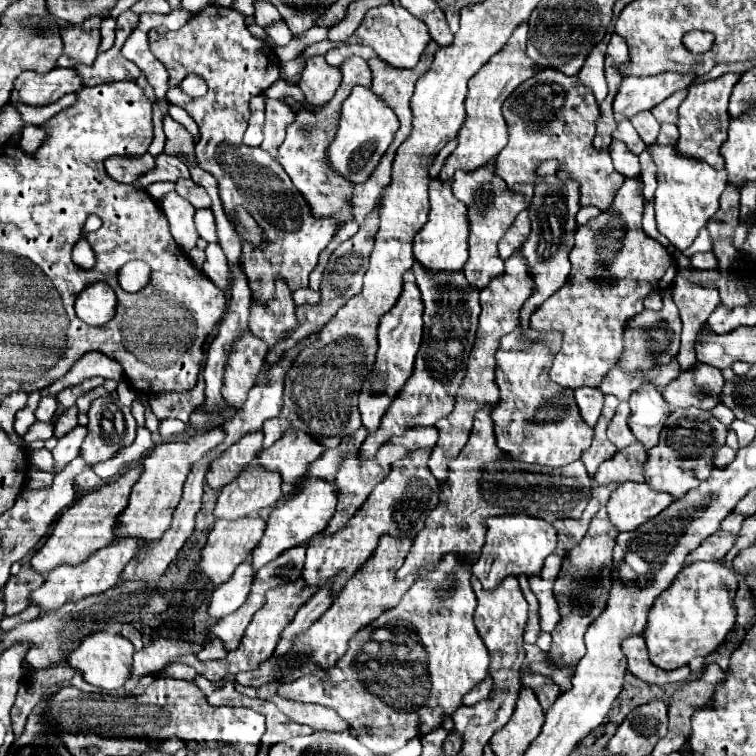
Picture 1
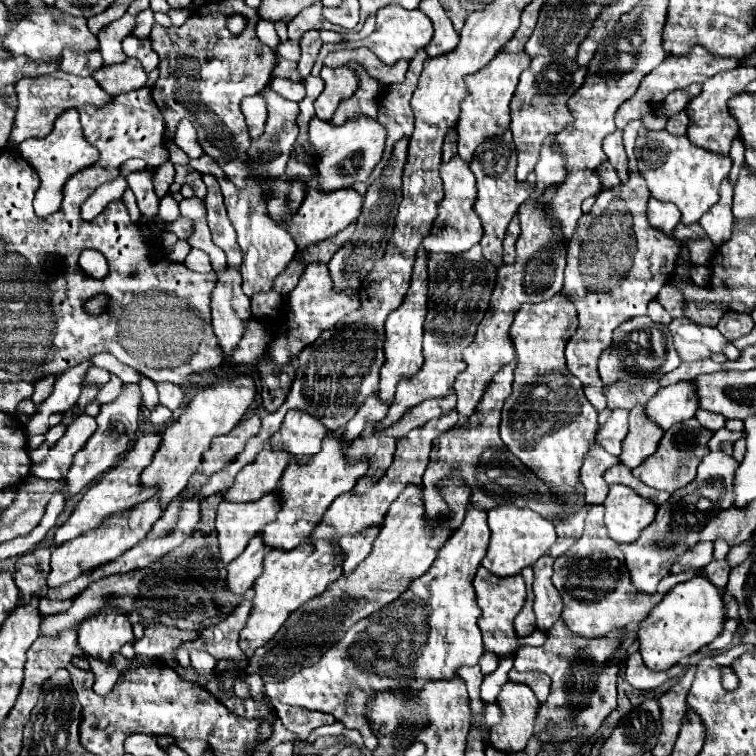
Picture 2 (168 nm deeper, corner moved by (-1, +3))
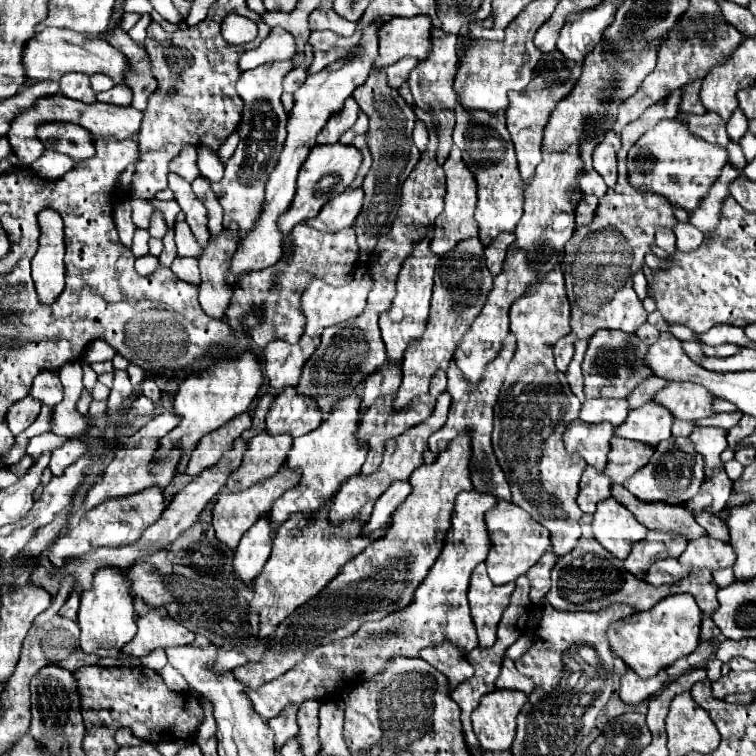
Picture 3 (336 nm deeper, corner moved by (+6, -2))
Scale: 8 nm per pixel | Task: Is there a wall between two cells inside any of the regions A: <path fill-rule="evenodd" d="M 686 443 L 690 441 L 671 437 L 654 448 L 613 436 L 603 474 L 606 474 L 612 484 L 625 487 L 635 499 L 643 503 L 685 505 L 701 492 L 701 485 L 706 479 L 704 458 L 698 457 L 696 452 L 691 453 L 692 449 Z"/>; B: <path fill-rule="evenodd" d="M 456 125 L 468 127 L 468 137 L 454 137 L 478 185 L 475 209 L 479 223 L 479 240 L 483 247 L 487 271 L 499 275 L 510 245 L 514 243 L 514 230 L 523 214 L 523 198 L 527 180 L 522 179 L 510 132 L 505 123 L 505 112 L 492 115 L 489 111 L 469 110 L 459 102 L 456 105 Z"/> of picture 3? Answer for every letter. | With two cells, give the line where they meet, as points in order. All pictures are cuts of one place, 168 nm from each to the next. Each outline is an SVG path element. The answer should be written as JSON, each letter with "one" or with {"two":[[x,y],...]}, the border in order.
{"A":{"two":[[655,448],[647,463],[635,471],[623,485]]},"B":{"two":[[513,232],[502,231],[483,247]]}}

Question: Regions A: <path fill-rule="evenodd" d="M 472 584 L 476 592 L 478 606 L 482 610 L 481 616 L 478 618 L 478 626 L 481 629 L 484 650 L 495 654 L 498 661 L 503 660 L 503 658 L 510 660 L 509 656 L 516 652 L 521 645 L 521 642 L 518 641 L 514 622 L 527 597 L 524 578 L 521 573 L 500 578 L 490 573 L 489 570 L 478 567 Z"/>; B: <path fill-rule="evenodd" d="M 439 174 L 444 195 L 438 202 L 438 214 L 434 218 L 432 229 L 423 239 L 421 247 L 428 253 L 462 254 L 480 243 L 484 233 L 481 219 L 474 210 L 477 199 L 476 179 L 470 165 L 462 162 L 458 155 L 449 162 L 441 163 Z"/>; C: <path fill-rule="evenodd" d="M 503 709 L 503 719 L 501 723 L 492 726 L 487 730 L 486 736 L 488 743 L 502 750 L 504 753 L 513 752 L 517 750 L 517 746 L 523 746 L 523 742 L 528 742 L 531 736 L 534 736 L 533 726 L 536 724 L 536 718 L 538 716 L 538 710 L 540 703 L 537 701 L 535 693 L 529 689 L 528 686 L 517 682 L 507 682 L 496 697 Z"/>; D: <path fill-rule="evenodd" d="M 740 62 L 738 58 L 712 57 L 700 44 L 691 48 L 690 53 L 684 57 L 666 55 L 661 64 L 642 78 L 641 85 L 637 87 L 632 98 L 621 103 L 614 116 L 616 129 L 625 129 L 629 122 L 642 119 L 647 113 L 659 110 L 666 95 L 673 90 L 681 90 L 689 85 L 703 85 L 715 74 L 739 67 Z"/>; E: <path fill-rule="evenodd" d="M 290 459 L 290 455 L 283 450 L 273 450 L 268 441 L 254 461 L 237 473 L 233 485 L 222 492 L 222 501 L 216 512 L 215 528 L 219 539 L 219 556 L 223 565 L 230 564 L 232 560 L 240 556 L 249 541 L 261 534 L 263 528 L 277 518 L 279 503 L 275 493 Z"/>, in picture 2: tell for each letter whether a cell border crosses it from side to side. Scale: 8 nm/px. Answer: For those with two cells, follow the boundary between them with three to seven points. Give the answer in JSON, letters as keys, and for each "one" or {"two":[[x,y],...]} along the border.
{"A":"one","B":"one","C":"one","D":"one","E":{"two":[[274,494],[271,492],[248,502],[222,501]]}}

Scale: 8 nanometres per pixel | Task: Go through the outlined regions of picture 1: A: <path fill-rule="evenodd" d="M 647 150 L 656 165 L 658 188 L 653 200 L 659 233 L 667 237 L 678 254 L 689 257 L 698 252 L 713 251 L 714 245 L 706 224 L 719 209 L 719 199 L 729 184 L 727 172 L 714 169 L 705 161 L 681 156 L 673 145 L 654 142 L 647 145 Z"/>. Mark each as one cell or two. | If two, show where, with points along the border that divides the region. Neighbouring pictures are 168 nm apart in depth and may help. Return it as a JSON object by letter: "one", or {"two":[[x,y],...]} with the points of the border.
{"A":{"two":[[705,226],[697,233],[691,245],[682,253]]}}

